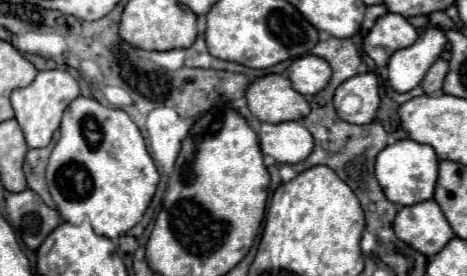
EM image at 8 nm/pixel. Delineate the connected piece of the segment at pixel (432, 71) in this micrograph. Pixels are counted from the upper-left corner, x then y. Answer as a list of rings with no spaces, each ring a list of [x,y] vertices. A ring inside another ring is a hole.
[[[439,58],[439,60],[427,70],[427,74],[425,74],[423,82],[421,82],[421,88],[425,90],[425,94],[435,94],[435,92],[439,92],[439,90],[443,88],[443,80],[445,80],[447,72],[449,72],[449,64]]]

